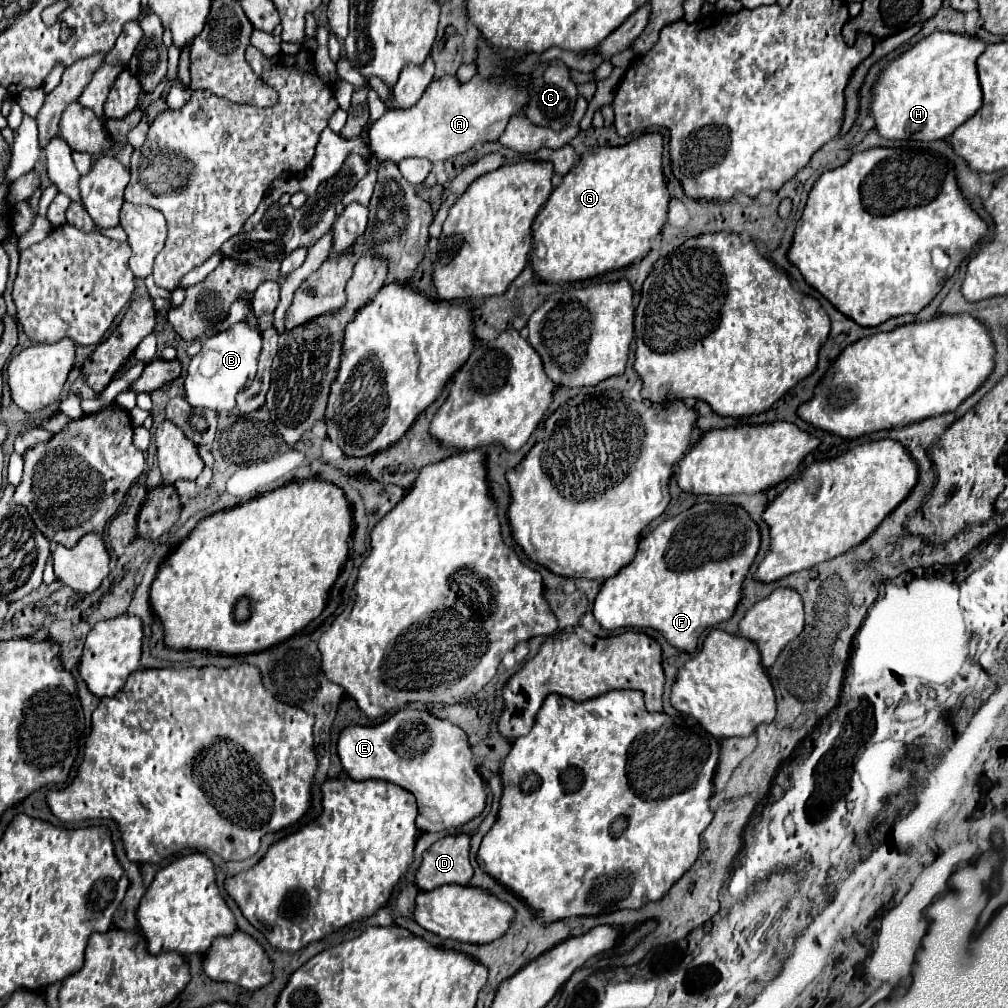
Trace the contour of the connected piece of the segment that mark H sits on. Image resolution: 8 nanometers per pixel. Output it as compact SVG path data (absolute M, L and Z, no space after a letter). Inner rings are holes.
M934 32L892 60L872 86L874 128L888 140L944 140L982 106L976 60L986 44L968 34Z

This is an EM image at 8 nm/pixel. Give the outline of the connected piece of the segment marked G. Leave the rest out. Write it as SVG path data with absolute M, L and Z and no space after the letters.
M642 134L634 140L630 140L624 146L594 146L590 150L586 150L580 158L580 162L562 178L560 186L554 188L554 192L550 194L550 198L546 200L546 204L542 206L542 210L538 212L534 224L532 224L532 252L530 252L530 266L536 274L536 280L540 282L552 282L552 284L562 284L562 282L580 282L586 278L596 278L602 276L606 272L612 270L620 270L626 268L628 264L644 258L650 252L650 242L660 234L664 222L666 222L666 210L668 210L668 202L670 202L670 194L666 190L666 180L662 174L662 148L664 148L664 140L660 134Z

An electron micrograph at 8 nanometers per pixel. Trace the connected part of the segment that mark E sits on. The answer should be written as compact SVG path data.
M408 708L378 726L348 726L340 734L338 756L352 780L388 780L414 794L418 802L416 826L422 832L460 828L486 806L484 780L476 772L466 734L428 712Z

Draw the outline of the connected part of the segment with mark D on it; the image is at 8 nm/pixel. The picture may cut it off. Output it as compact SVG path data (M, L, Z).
M456 834L456 836L444 836L442 840L434 842L422 856L422 864L416 870L416 886L420 890L434 890L444 884L468 884L474 868L470 866L470 836L468 834Z

